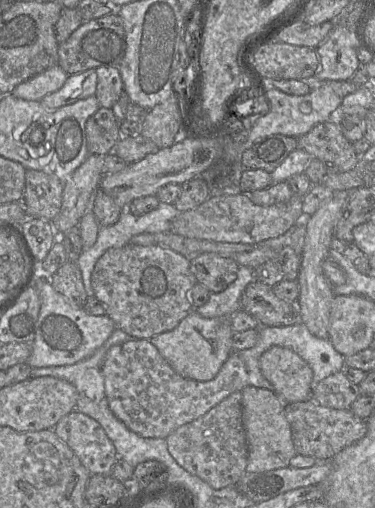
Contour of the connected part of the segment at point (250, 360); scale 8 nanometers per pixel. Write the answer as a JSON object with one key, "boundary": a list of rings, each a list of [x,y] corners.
{"boundary":[[[301,322],[281,327],[260,327],[256,345],[250,349],[237,351],[237,355],[243,360],[248,373],[248,385],[274,391],[274,387],[262,375],[259,366],[261,355],[272,346],[289,348],[307,362],[313,372],[311,382],[312,392],[321,380],[329,375],[342,371],[345,365],[344,356],[335,350],[329,338],[321,339],[315,337]]]}

